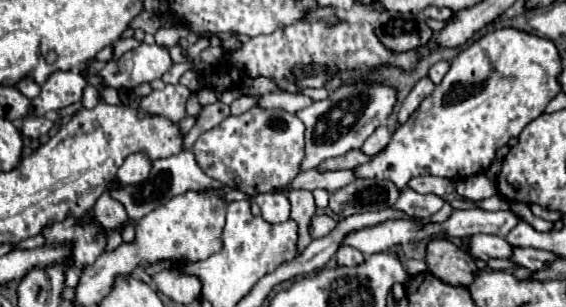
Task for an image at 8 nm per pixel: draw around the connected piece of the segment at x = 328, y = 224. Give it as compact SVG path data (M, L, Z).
M315 215L311 225L309 225L309 233L311 233L313 239L325 237L325 235L329 235L335 229L335 225L337 225L337 221L331 219L329 215Z

